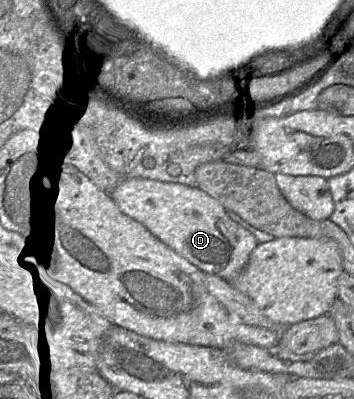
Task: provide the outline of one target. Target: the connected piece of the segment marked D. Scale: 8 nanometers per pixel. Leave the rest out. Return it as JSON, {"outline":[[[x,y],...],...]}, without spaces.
{"outline":[[[144,178],[121,181],[109,194],[128,217],[141,223],[155,237],[205,274],[232,282],[247,265],[258,242],[233,221],[227,209],[198,187]]]}

